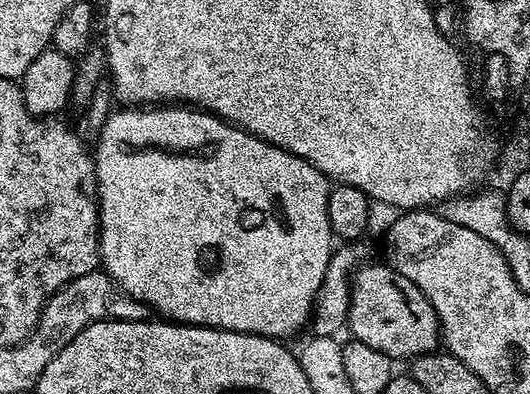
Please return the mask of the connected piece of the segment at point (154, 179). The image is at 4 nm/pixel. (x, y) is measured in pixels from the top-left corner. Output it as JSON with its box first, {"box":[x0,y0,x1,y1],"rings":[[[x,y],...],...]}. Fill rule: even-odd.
{"box":[95,103,335,339],"rings":[[[169,103],[164,107],[121,107],[113,111],[103,125],[102,133],[95,144],[95,164],[97,167],[97,223],[99,232],[97,238],[101,244],[100,268],[109,274],[109,278],[116,283],[121,290],[135,299],[139,299],[144,305],[149,306],[154,314],[182,325],[203,325],[207,329],[226,329],[236,333],[254,333],[260,337],[271,337],[274,339],[286,339],[292,333],[297,333],[301,328],[310,324],[313,315],[313,306],[317,300],[317,292],[321,289],[323,279],[327,275],[327,263],[335,252],[335,238],[333,228],[327,215],[327,203],[329,202],[329,191],[331,182],[324,173],[320,173],[312,163],[297,157],[294,153],[283,151],[255,135],[251,135],[245,129],[239,129],[228,121],[222,121],[215,113],[202,111],[196,107],[182,107],[177,103]]]}

